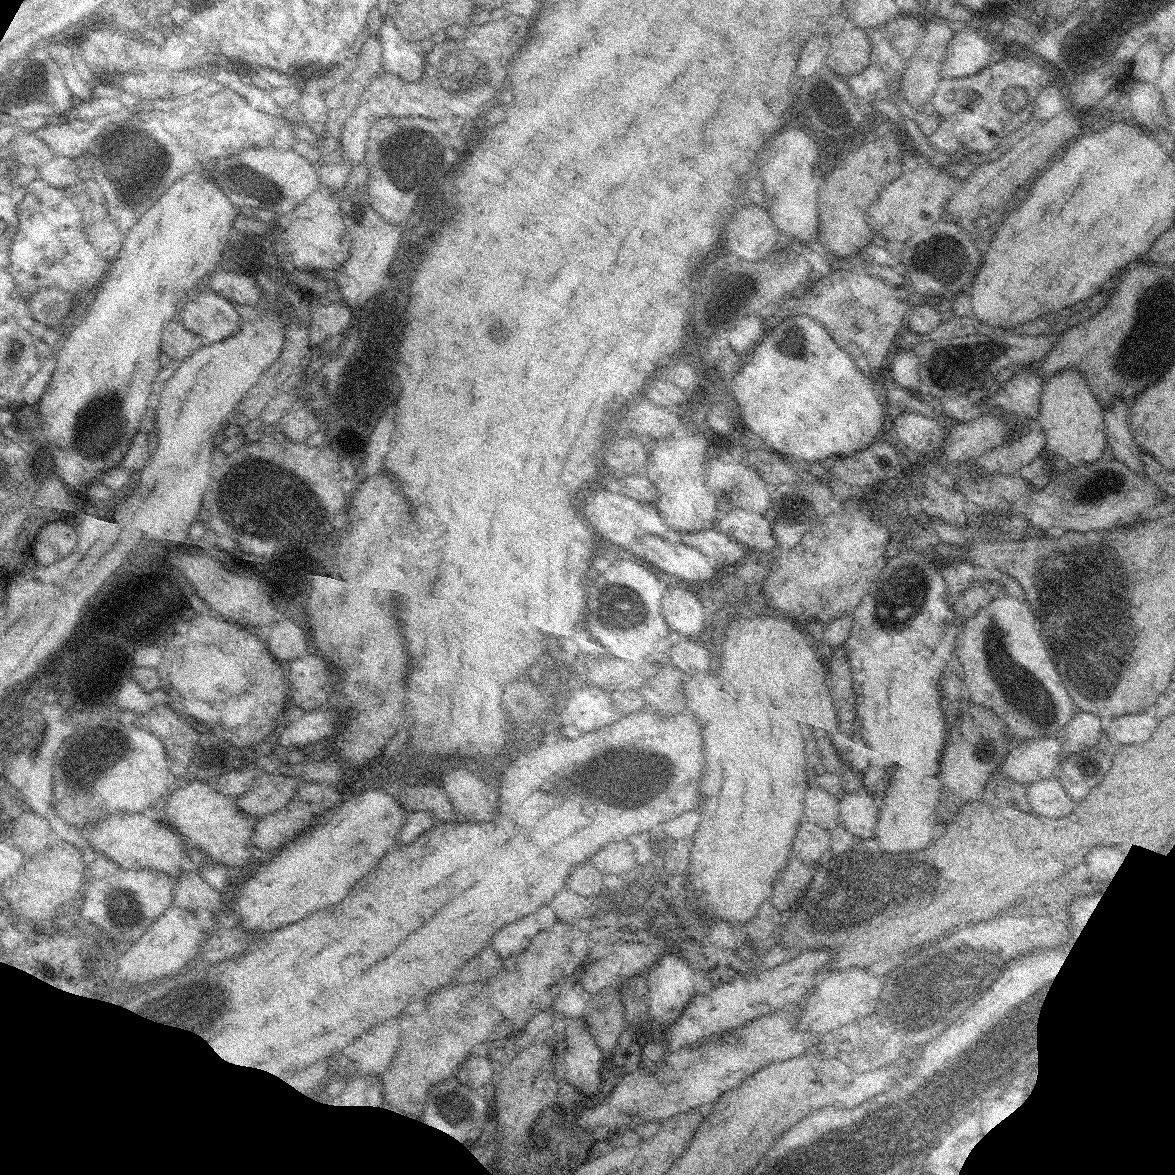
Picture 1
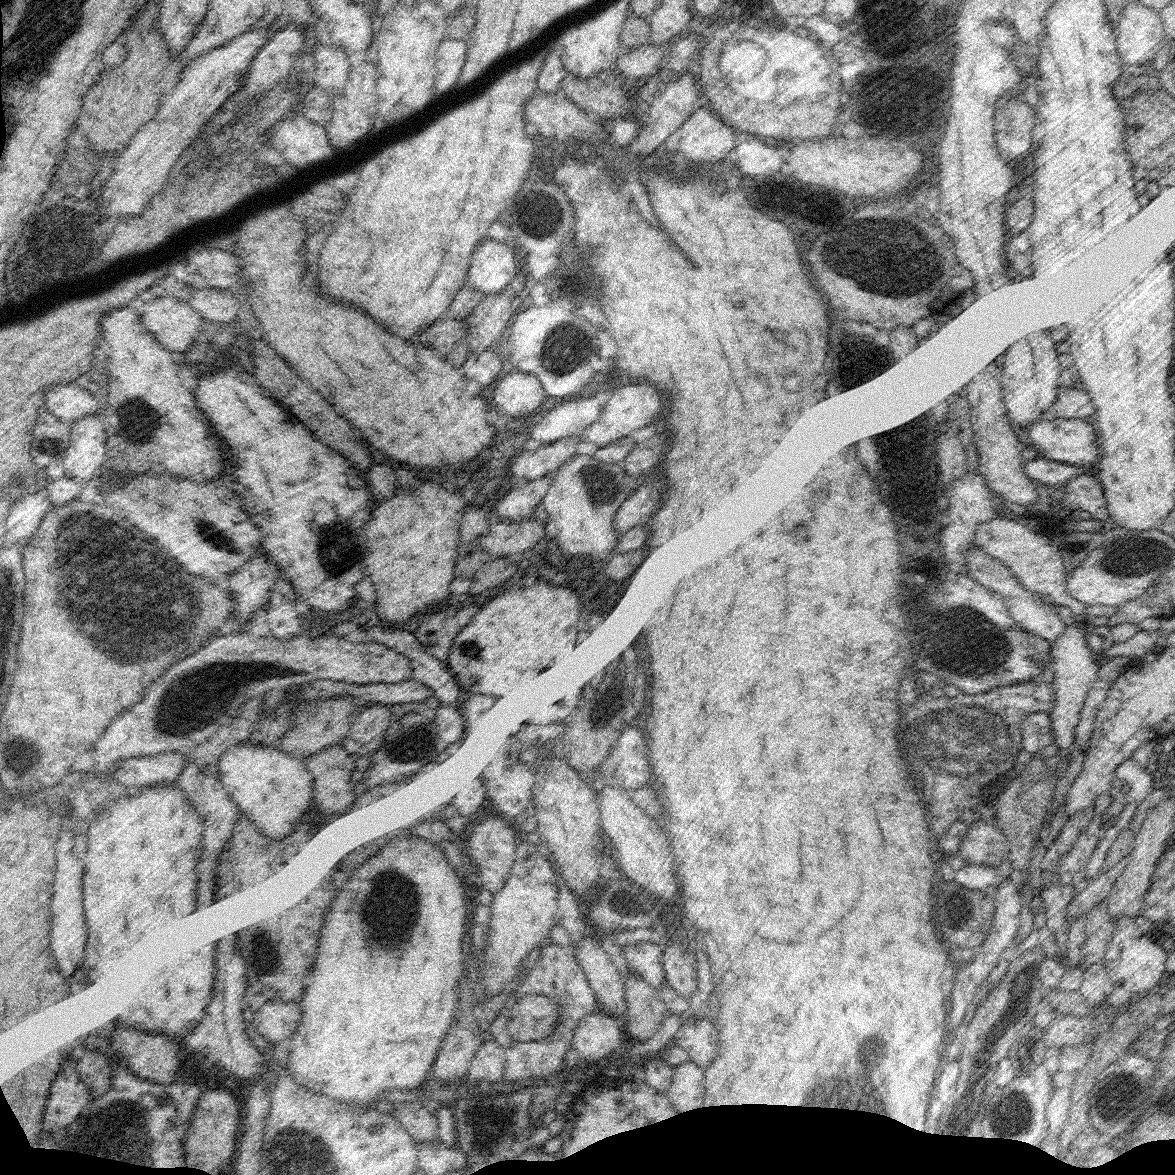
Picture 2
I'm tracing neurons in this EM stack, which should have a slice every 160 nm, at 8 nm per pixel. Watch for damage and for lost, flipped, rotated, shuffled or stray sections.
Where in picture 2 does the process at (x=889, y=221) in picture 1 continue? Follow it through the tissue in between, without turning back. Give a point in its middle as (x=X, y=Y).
(x=521, y=914)

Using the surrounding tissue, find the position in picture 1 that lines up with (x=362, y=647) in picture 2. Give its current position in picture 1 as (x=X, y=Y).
(x=938, y=470)

